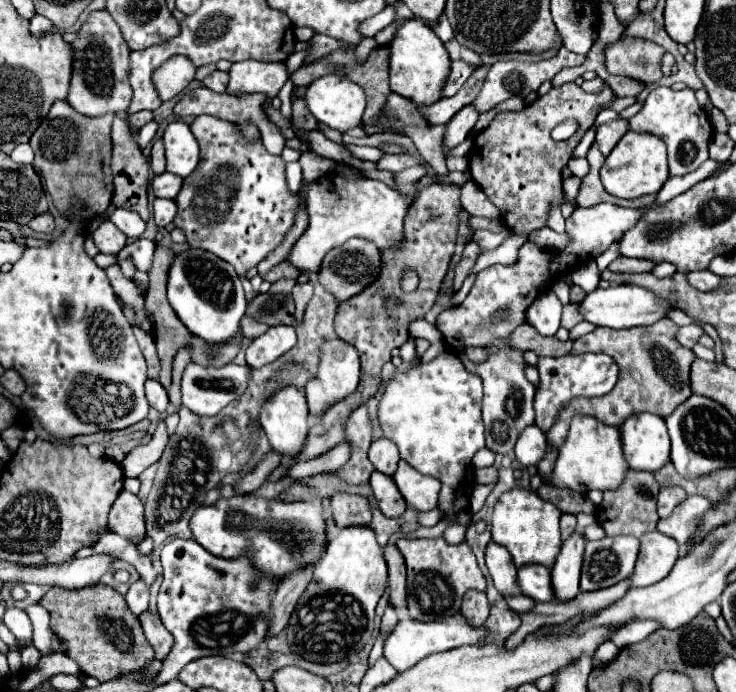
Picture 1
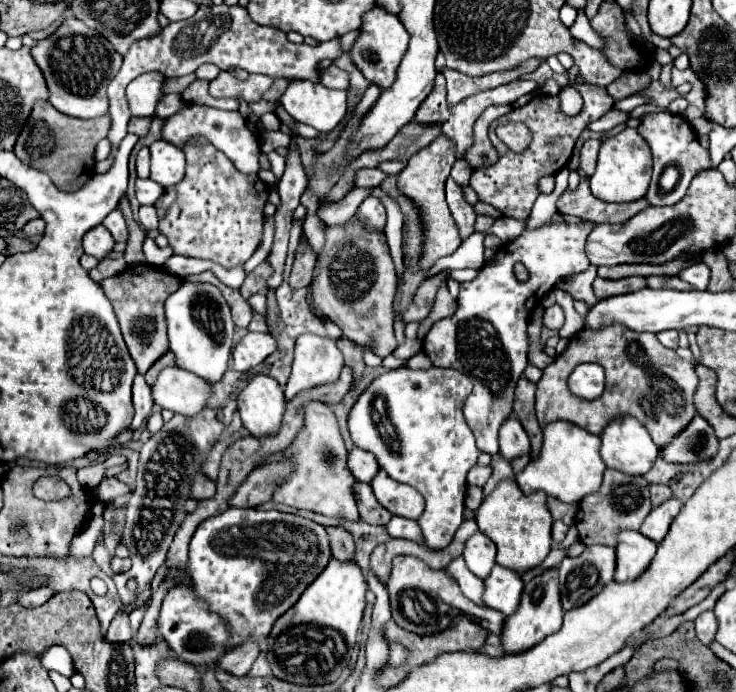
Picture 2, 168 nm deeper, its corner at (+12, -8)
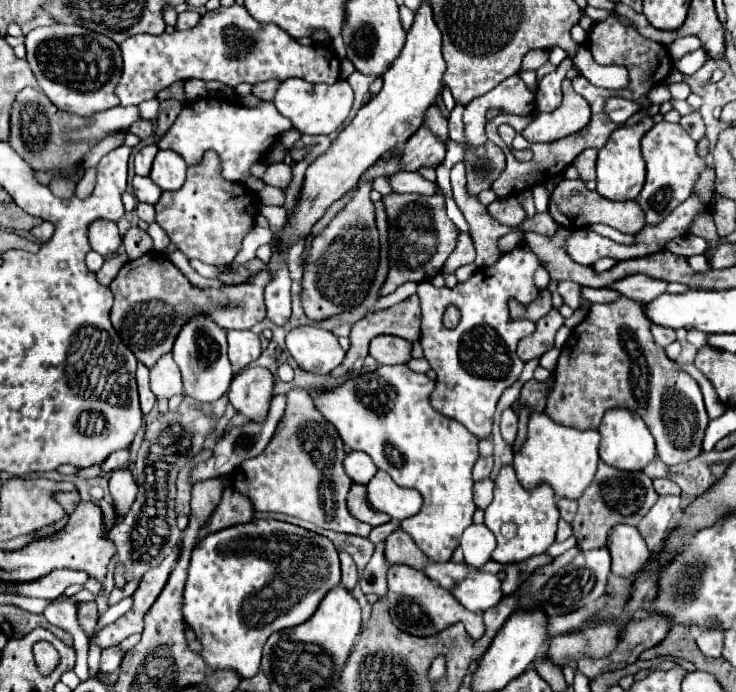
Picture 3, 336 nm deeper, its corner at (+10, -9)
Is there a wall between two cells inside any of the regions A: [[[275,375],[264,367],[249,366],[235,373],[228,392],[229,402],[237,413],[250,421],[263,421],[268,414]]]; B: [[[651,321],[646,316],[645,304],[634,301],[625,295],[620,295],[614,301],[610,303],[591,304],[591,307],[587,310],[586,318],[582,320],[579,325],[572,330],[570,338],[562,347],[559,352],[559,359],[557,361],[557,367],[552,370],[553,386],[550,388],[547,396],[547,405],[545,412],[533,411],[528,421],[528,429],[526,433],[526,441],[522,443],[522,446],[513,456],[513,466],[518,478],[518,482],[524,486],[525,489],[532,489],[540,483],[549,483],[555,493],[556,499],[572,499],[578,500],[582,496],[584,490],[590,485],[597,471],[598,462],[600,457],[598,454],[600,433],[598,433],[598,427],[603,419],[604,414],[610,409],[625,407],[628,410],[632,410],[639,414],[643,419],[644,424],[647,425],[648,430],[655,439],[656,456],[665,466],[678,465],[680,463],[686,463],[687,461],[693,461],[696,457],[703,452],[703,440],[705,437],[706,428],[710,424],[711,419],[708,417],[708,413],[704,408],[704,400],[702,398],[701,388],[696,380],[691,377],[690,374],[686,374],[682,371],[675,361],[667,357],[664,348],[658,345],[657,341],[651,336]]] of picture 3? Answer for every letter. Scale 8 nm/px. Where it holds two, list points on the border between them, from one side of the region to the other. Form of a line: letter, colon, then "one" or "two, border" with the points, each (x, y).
A: one
B: two, border (545, 411), (558, 423), (581, 429), (593, 428), (597, 430)

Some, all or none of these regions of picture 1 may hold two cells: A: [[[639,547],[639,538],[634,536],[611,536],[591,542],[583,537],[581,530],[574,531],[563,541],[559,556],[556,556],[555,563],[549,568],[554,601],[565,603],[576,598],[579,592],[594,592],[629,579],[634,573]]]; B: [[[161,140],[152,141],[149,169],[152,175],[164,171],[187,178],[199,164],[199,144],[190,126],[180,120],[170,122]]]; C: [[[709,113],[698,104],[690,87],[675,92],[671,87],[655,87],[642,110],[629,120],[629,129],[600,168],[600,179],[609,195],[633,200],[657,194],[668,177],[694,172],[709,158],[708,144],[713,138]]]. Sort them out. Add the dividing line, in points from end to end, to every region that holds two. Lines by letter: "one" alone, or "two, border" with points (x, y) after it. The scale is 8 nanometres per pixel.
A: two, border (587, 541), (583, 549), (578, 582), (581, 591)
B: two, border (161, 138), (164, 154), (166, 170)
C: two, border (629, 129), (647, 131), (656, 135), (665, 144), (669, 176)

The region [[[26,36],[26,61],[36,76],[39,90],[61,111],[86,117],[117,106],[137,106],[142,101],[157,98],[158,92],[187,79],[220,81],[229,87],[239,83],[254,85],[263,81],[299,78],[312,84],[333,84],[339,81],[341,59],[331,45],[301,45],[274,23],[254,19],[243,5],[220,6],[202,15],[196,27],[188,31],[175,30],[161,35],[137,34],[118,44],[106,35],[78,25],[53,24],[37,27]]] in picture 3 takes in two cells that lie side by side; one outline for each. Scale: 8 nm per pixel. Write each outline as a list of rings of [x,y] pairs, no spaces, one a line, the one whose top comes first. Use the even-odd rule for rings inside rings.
[[[243,5],[220,6],[202,15],[196,27],[161,35],[137,34],[119,44],[123,71],[116,86],[121,106],[137,106],[157,98],[158,92],[187,79],[220,81],[229,87],[239,83],[254,85],[263,81],[299,78],[312,84],[339,81],[341,59],[331,45],[301,45],[274,23],[254,19]]]
[[[78,25],[37,27],[26,36],[26,61],[36,76],[39,90],[61,111],[86,117],[121,106],[116,86],[123,71],[120,46],[106,35]]]

